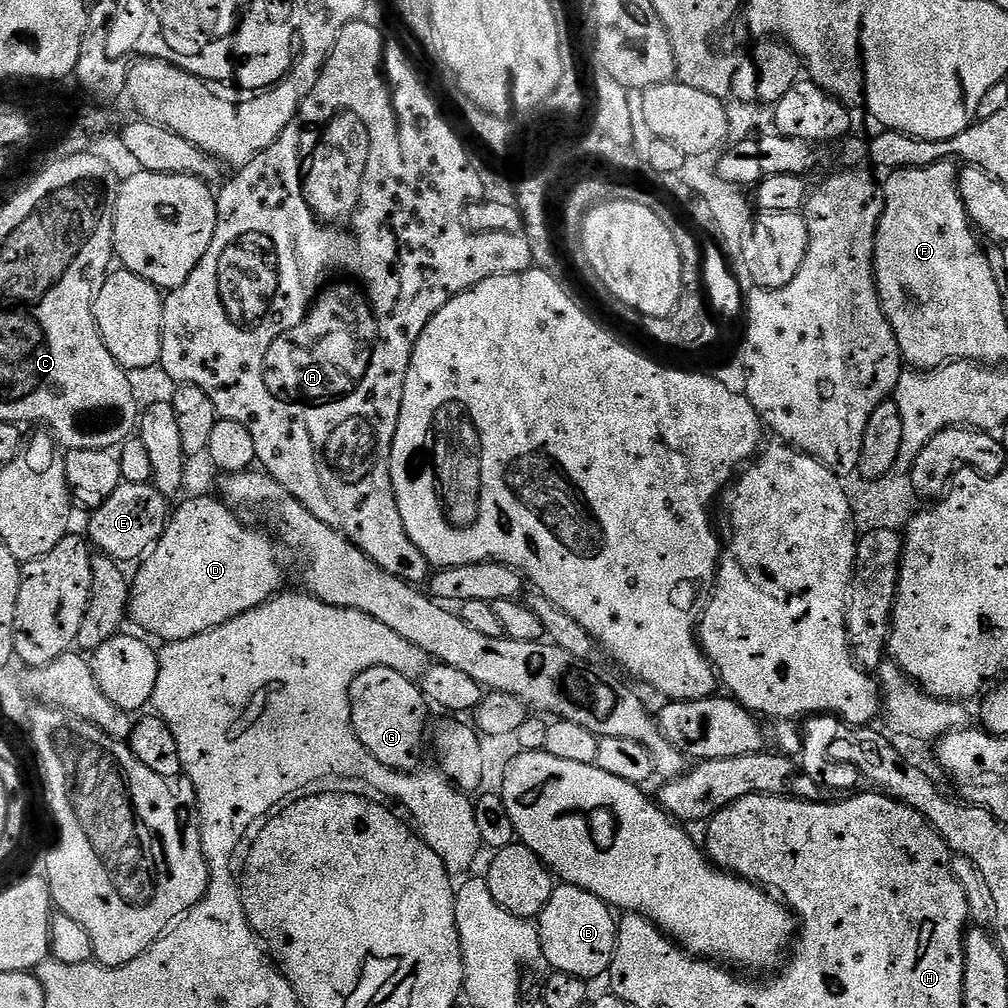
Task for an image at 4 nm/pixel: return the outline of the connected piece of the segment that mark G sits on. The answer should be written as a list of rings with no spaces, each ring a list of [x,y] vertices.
[[[371,668],[358,678],[350,686],[350,710],[352,711],[352,725],[354,734],[358,734],[358,742],[382,762],[382,766],[390,766],[399,772],[411,772],[417,767],[420,760],[420,747],[425,747],[424,727],[428,724],[428,711],[430,705],[420,693],[419,683],[415,679],[403,676],[394,669]]]

